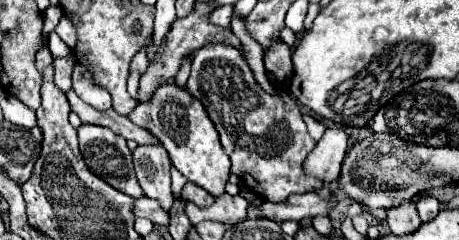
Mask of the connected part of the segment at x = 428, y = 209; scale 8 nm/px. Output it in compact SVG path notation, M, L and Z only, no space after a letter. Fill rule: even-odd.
M422 194L422 196L418 196L418 212L420 212L422 222L428 222L428 220L432 220L432 216L436 216L440 212L440 202L434 196Z

